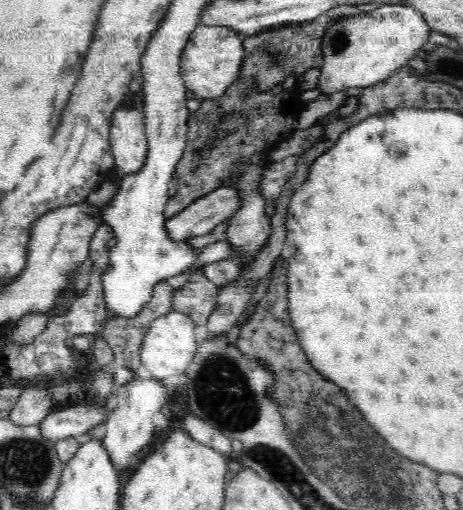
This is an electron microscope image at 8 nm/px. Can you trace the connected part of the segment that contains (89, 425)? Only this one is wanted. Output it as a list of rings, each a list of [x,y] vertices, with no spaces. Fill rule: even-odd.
[[[113,400],[111,404],[106,401],[104,405],[106,409],[96,409],[94,405],[86,403],[86,405],[76,405],[76,407],[66,407],[60,411],[54,411],[48,414],[40,423],[40,433],[44,439],[48,441],[62,441],[68,437],[82,438],[92,429],[102,425],[107,415],[111,412]]]

